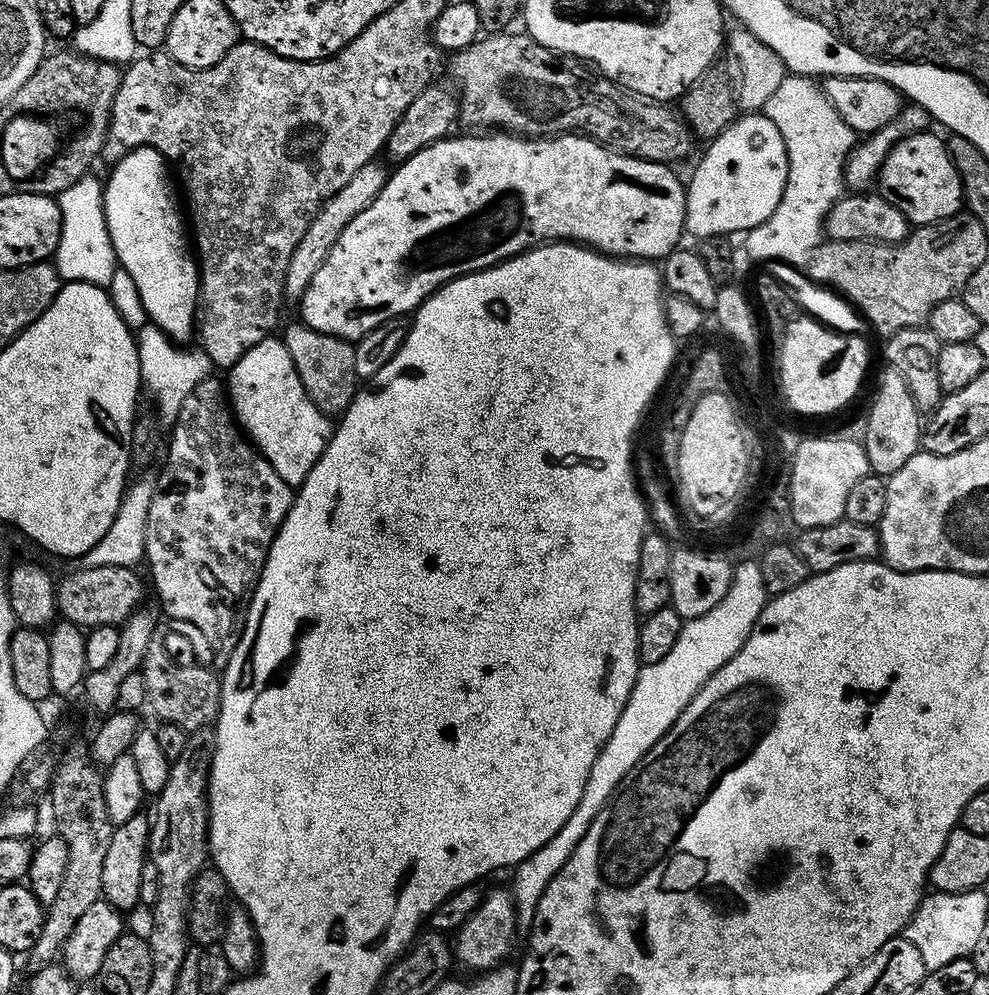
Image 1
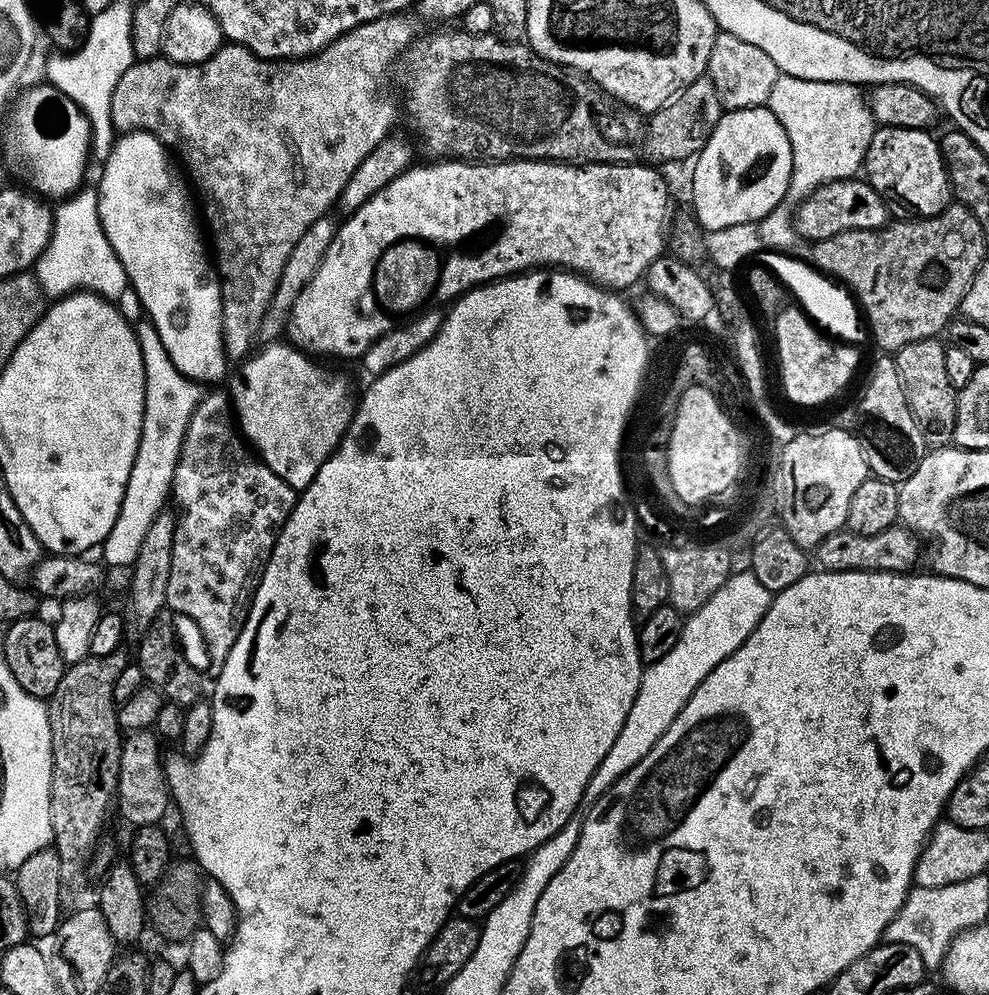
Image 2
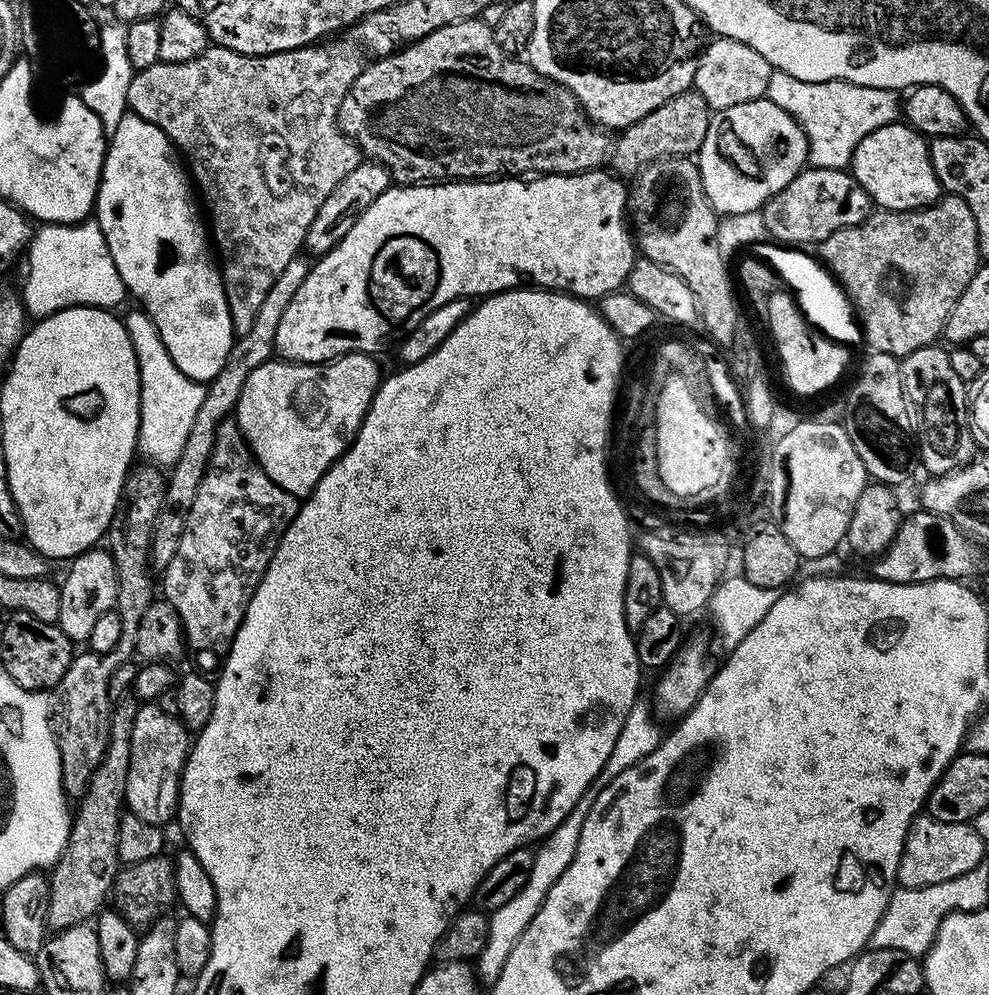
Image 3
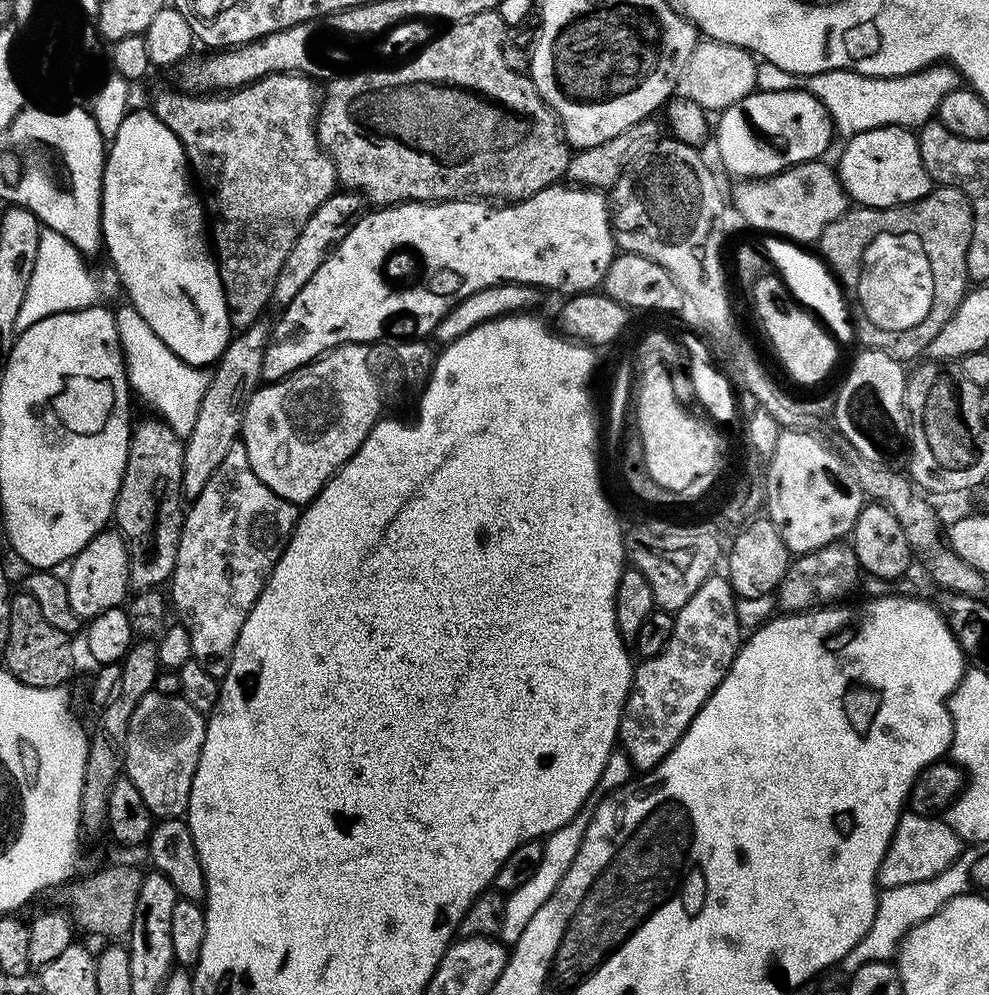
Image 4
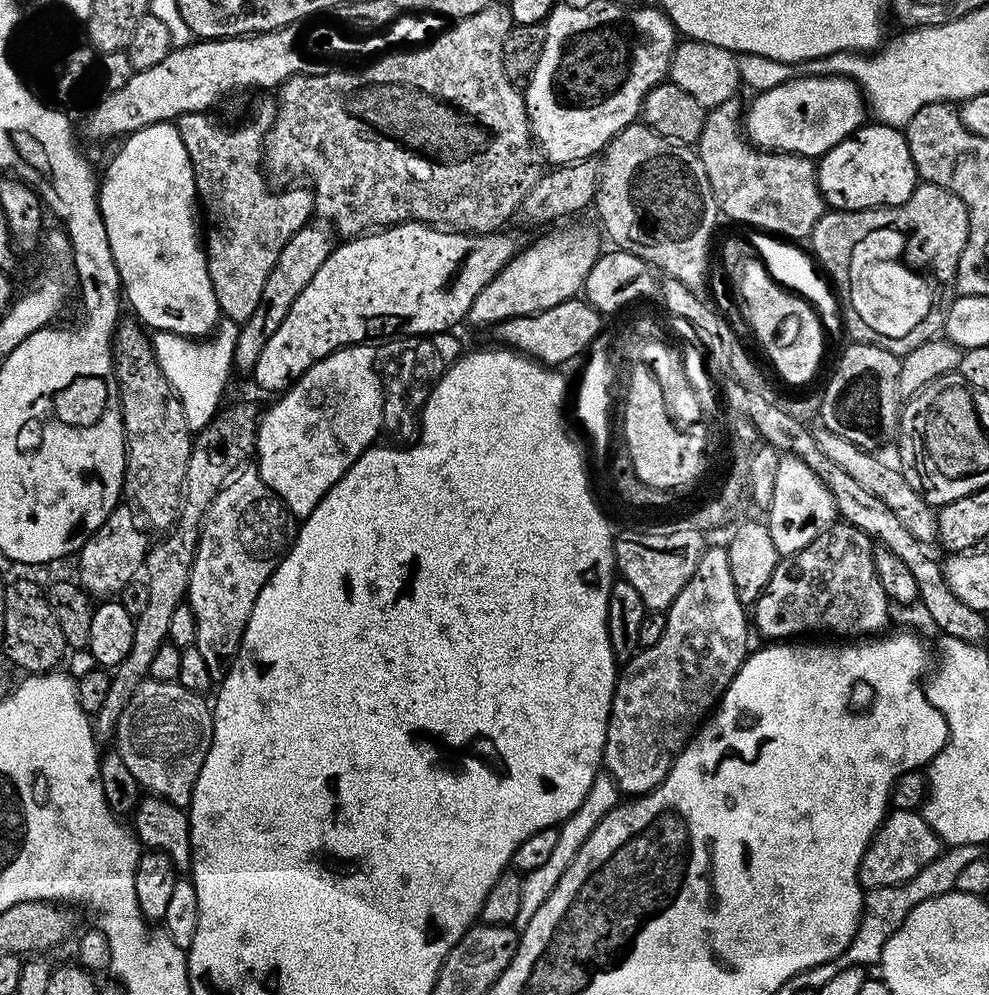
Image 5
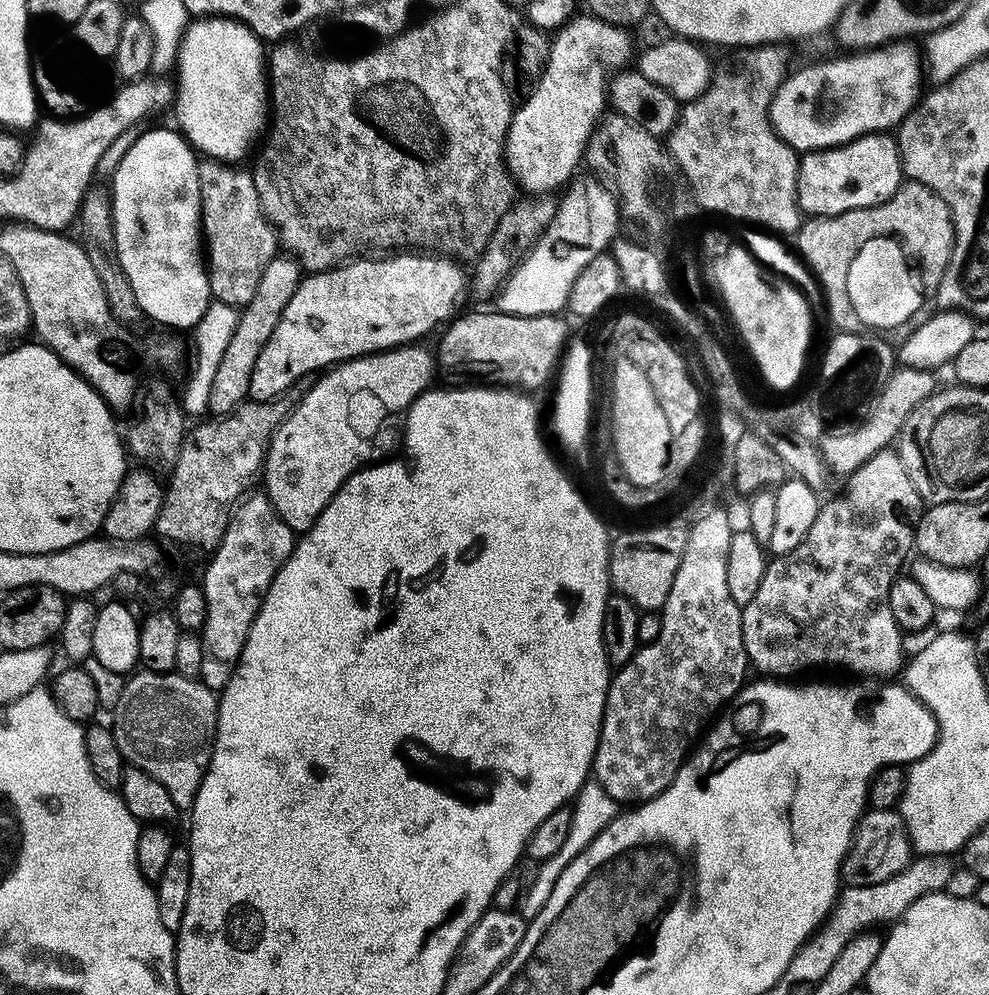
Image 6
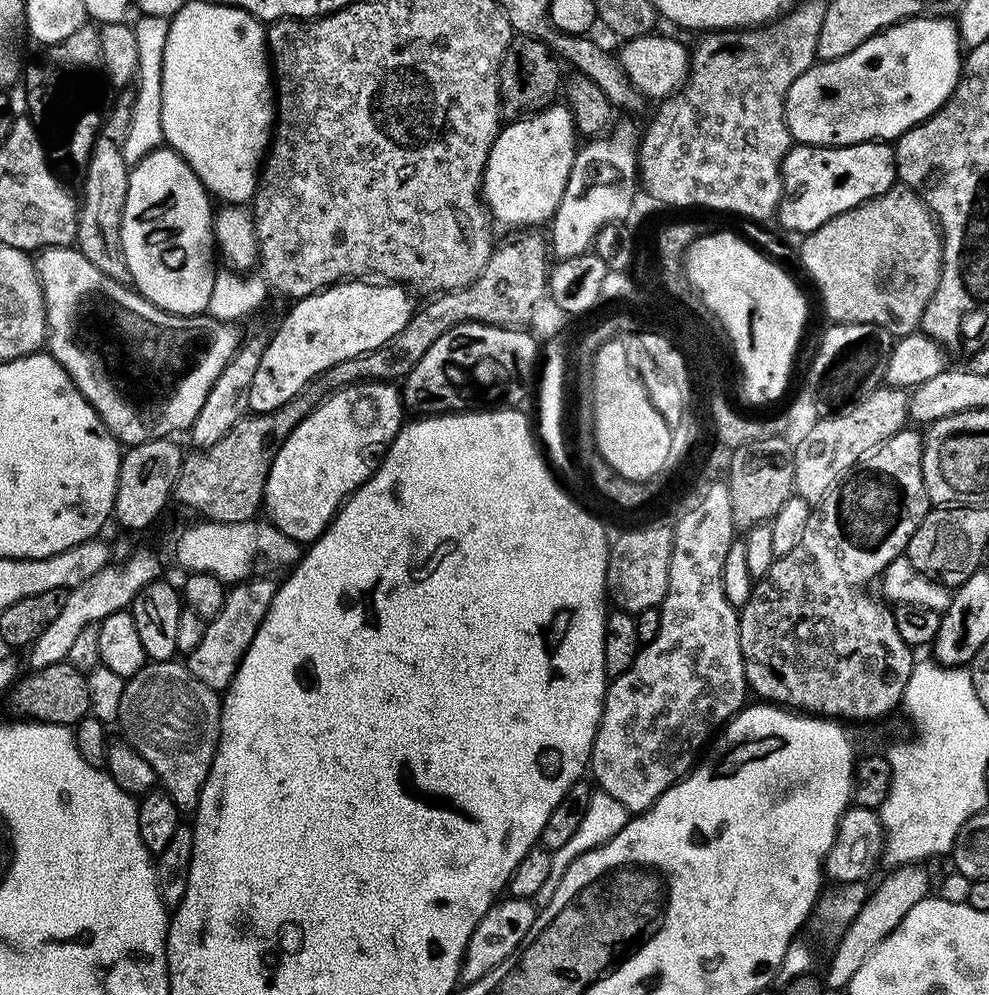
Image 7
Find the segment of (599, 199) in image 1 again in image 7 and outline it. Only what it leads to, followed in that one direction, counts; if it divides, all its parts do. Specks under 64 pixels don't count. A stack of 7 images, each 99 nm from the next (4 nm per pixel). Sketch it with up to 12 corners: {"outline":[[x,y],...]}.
{"outline":[[349,278],[301,296],[265,343],[249,409],[272,412],[388,345],[414,305]]}

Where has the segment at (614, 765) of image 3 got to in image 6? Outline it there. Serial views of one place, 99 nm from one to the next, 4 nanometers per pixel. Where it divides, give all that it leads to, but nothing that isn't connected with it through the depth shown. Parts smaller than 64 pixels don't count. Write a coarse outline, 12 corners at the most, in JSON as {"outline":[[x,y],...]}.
{"outline":[[595,778],[574,797],[566,842],[539,861],[518,911],[546,906],[562,870],[610,826],[616,800]]}

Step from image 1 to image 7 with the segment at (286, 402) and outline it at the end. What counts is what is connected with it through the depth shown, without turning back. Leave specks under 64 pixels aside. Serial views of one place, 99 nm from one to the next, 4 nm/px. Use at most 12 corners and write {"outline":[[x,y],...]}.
{"outline":[[392,382],[326,397],[272,459],[267,519],[302,546],[376,473]]}

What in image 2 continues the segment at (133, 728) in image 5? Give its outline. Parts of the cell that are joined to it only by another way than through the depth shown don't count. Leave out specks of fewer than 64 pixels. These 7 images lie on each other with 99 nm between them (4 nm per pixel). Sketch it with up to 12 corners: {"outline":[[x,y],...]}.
{"outline":[[155,731],[120,745],[115,799],[136,828],[159,825],[170,789]]}

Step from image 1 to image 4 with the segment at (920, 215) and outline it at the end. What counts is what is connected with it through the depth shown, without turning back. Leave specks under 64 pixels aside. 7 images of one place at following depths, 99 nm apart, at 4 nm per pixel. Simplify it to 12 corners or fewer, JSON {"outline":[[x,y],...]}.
{"outline":[[917,133],[847,137],[840,185],[853,205],[894,208],[932,191]]}

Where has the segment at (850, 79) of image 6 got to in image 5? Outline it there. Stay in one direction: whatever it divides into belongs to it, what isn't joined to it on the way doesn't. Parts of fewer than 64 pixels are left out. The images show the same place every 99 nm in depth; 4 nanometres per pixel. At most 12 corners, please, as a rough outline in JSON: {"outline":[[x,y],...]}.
{"outline":[[800,76],[751,98],[761,150],[819,158],[865,123],[845,76]]}

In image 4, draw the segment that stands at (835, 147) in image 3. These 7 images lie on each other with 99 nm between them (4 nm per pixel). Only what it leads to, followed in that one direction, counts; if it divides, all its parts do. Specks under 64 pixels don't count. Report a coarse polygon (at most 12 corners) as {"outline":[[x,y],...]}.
{"outline":[[941,62],[905,76],[756,65],[761,92],[818,98],[847,138],[919,129],[958,87]]}

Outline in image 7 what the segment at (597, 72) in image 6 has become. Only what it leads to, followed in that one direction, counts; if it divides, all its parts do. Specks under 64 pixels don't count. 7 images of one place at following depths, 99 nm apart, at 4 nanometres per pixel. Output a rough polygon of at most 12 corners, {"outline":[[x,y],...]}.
{"outline":[[560,102],[505,123],[484,167],[491,219],[547,225],[578,151]]}

